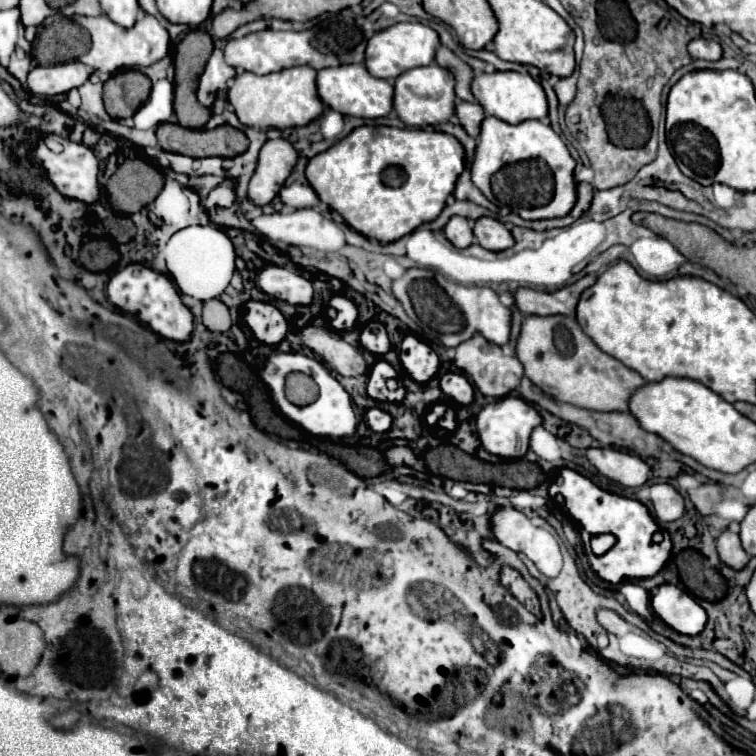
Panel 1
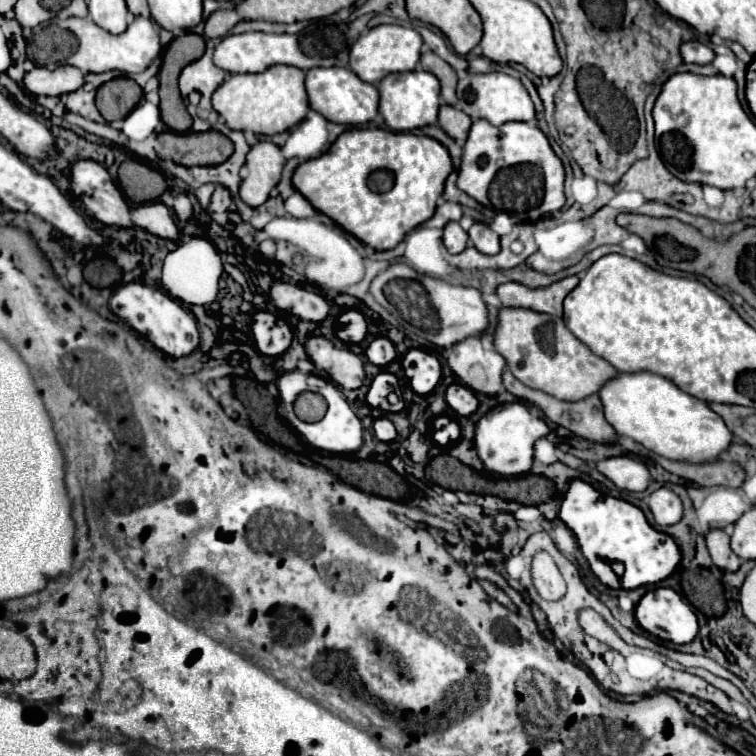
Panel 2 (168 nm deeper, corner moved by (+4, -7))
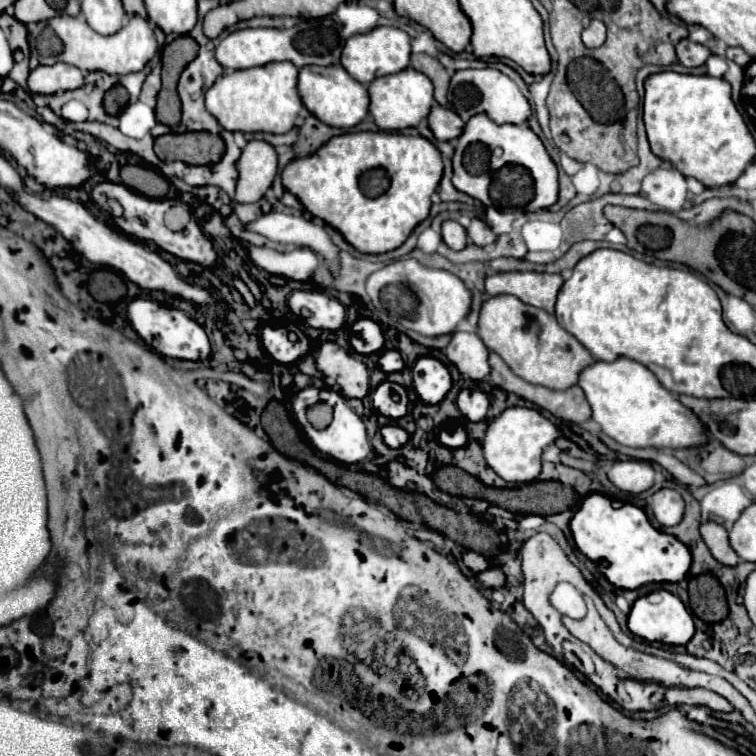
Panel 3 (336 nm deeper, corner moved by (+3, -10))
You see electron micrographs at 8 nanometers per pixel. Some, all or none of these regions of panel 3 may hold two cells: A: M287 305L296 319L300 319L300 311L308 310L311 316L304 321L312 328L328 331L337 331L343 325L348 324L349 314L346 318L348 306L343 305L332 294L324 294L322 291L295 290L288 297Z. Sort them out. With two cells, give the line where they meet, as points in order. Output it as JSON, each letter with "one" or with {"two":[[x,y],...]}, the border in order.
{"A":"one"}

